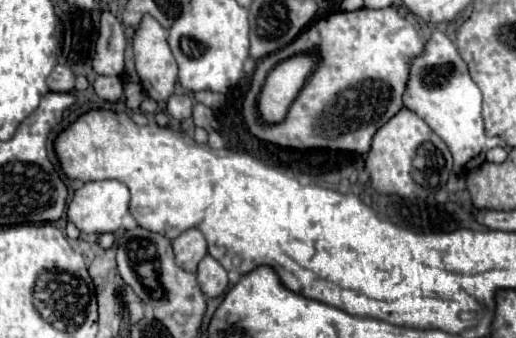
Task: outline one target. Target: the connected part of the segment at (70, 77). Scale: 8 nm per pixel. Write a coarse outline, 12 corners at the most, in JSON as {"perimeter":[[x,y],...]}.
{"perimeter":[[67,65],[51,71],[47,85],[51,91],[71,91],[75,75]]}

